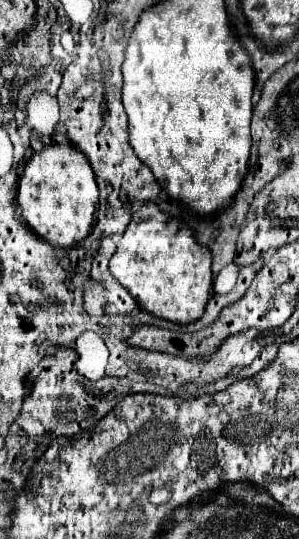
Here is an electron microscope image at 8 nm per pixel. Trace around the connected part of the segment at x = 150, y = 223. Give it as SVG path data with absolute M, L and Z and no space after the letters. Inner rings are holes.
M150 201L132 215L110 259L110 273L128 289L142 309L174 323L200 319L212 297L212 251L196 241L186 221L160 211L158 205Z

